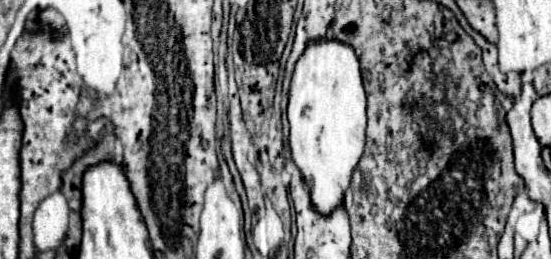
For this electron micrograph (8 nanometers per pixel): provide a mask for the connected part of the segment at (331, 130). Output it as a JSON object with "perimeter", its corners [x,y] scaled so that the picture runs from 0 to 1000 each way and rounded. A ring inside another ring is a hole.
{"perimeter":[[[566,151],[537,236],[523,351],[526,583],[566,745],[566,792],[595,830],[624,768],[639,660],[661,583],[664,359],[642,189],[613,151]]]}

